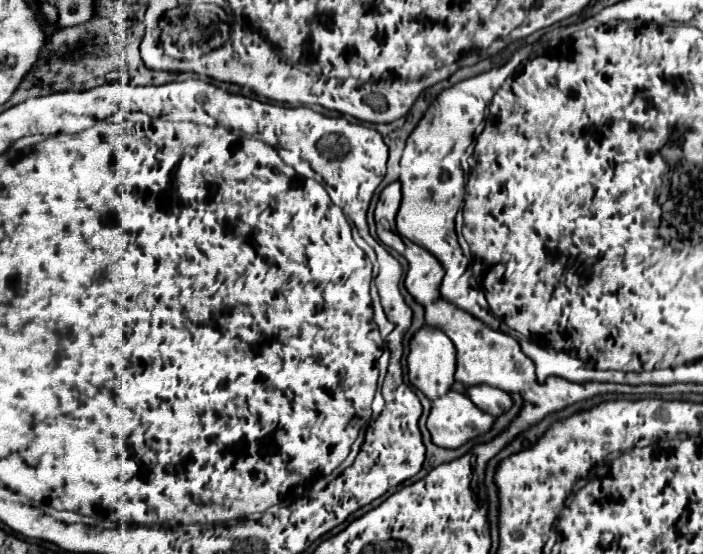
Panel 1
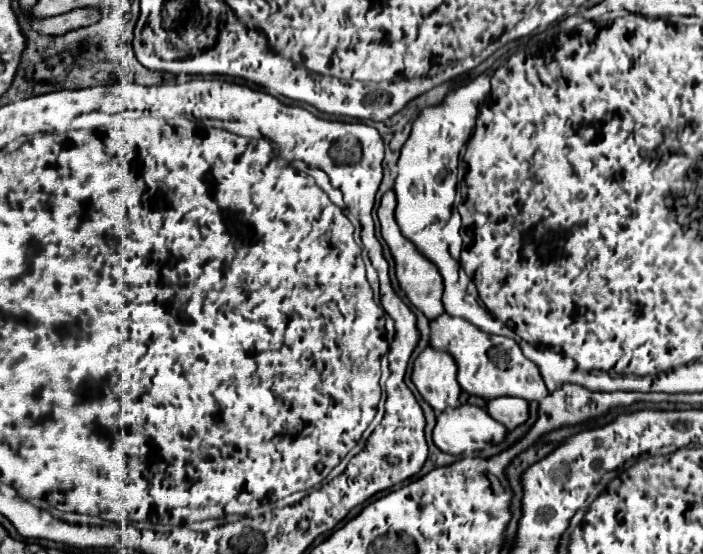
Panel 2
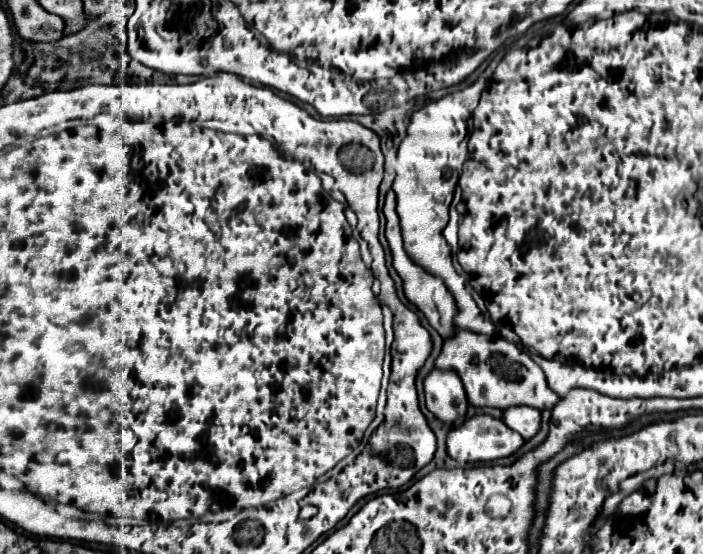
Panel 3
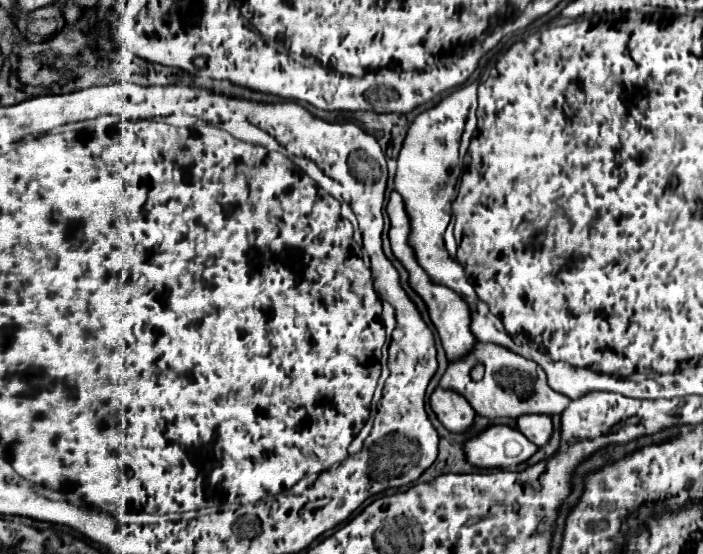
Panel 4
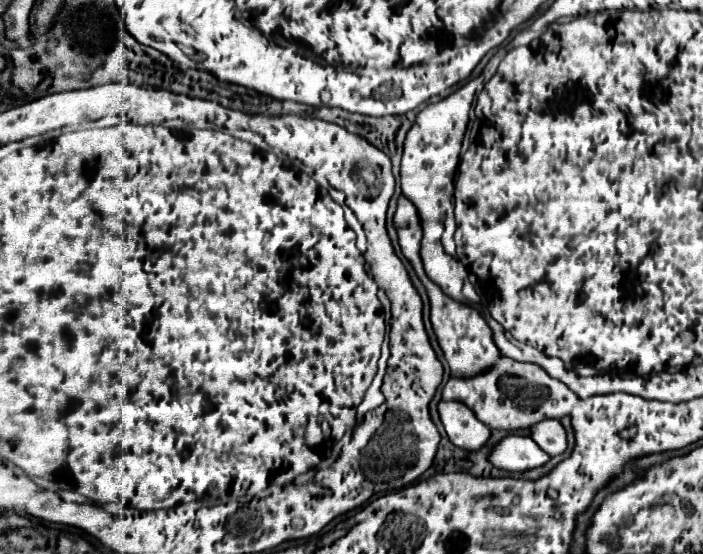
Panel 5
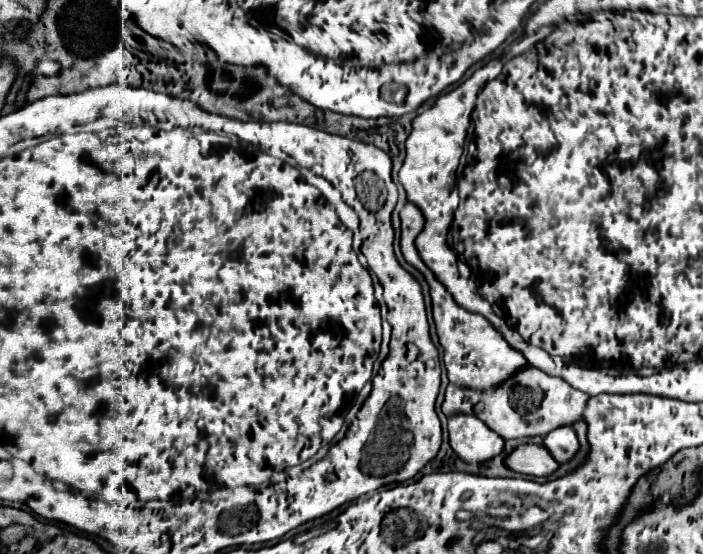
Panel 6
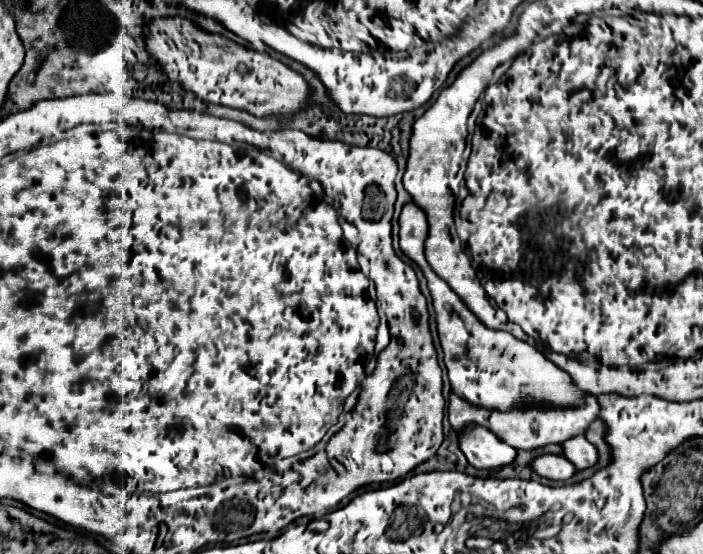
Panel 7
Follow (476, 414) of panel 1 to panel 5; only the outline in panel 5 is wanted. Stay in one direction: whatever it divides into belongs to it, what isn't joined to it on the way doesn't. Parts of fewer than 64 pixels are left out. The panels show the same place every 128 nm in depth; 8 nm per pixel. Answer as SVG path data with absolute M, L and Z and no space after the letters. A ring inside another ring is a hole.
M508 436L490 454L490 462L506 472L526 472L544 466L550 456L532 440L524 436Z

